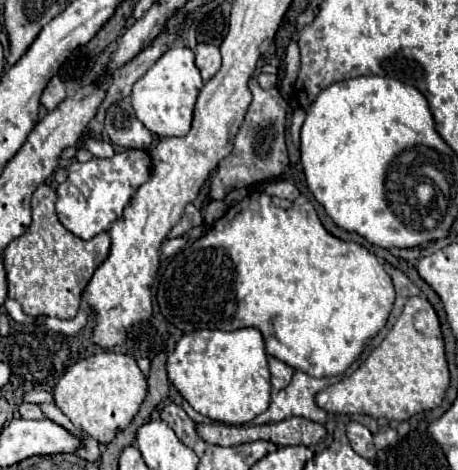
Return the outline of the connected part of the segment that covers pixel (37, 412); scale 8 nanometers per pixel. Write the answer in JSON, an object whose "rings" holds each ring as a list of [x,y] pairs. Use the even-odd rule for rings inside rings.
{"rings":[[[24,402],[24,404],[20,406],[20,414],[22,414],[24,418],[34,418],[34,420],[38,420],[38,418],[44,416],[42,408],[40,408],[38,404],[30,404],[30,402]]]}

